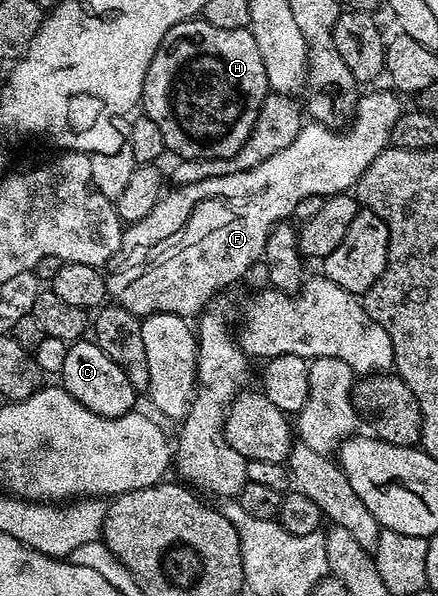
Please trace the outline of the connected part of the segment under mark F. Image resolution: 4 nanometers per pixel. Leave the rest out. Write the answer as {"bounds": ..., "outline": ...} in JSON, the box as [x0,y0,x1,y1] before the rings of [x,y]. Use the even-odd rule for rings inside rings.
{"bounds":[106,92,402,319],"outline":[[[393,92],[390,93],[359,96],[352,113],[354,126],[350,133],[334,133],[338,131],[331,131],[321,123],[303,124],[296,139],[292,139],[292,143],[288,143],[284,151],[272,155],[272,159],[260,163],[260,167],[250,169],[250,177],[254,177],[254,193],[258,193],[258,197],[238,197],[238,201],[234,201],[234,197],[222,197],[222,205],[214,205],[213,202],[204,207],[198,205],[198,213],[190,217],[192,227],[198,229],[198,239],[194,239],[194,245],[184,253],[162,253],[162,257],[158,257],[154,265],[146,265],[146,269],[142,269],[142,265],[134,265],[134,269],[122,269],[118,277],[107,276],[106,291],[109,300],[139,319],[150,317],[154,313],[171,313],[185,319],[201,314],[209,306],[206,304],[217,295],[218,289],[236,284],[257,261],[259,264],[263,260],[265,244],[268,243],[272,227],[283,219],[293,218],[296,203],[300,199],[312,195],[330,199],[333,193],[342,193],[345,189],[353,190],[357,186],[360,175],[364,175],[367,167],[390,145],[392,127],[402,117],[402,105],[397,101],[399,98]]]}

